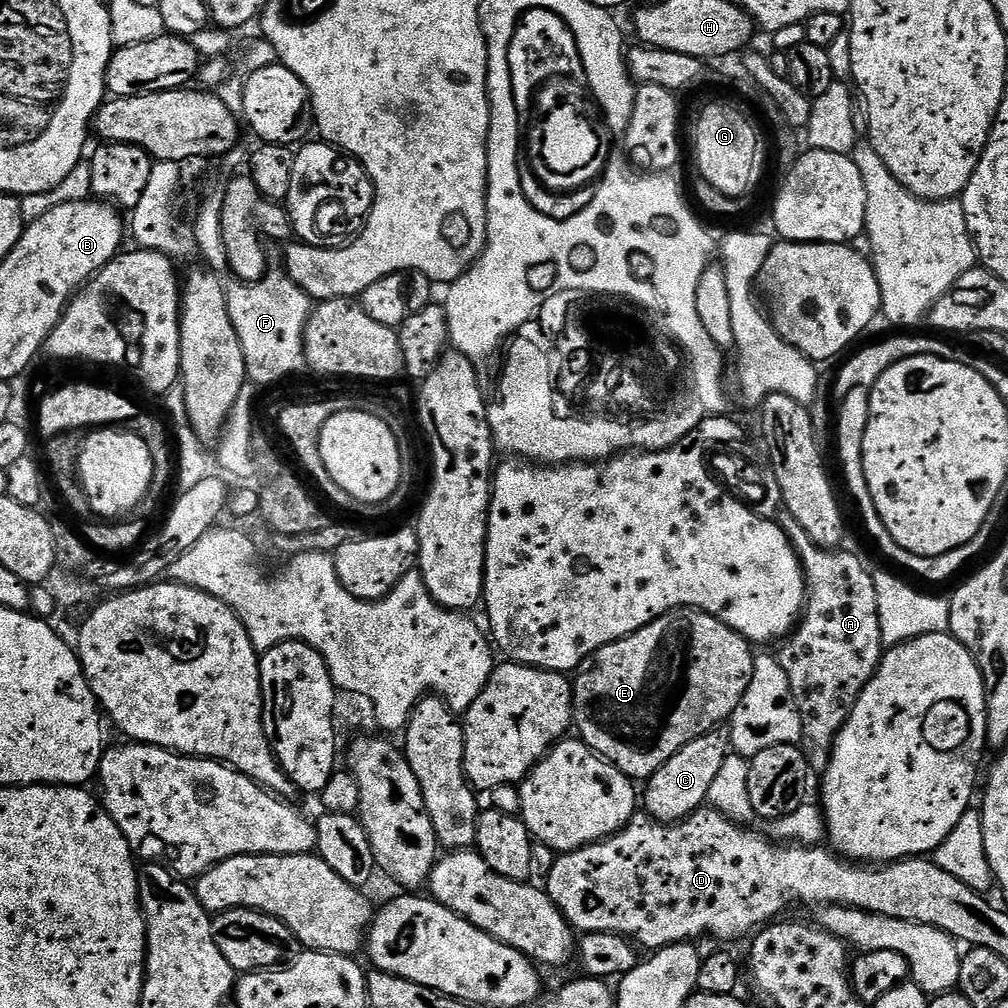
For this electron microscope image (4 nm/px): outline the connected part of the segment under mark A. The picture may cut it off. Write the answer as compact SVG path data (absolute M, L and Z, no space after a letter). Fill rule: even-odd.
M785 515L783 519L784 532L792 540L800 556L800 565L804 567L806 603L798 627L779 645L778 659L782 670L786 670L786 678L790 678L790 690L794 690L794 702L798 706L804 731L802 747L811 771L823 774L828 768L828 754L832 751L836 735L842 730L846 718L850 718L854 702L858 702L886 651L882 626L878 622L878 590L874 586L873 573L868 572L867 566L858 557L851 556L845 550L819 548L794 517Z

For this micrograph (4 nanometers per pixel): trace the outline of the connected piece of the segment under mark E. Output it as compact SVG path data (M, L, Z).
M679 608L668 612L654 622L642 626L642 630L602 646L596 653L586 657L580 663L572 680L572 718L575 731L580 731L577 732L579 739L583 740L584 745L591 752L596 753L603 760L610 761L619 772L626 774L629 780L647 782L664 763L669 762L670 758L673 758L674 754L678 754L687 743L693 742L700 735L704 735L714 728L721 727L725 722L731 721L738 702L742 702L742 694L746 694L746 686L750 686L753 659L753 645L734 630L730 630L730 626L726 626L718 618L705 612L699 612L696 608Z

